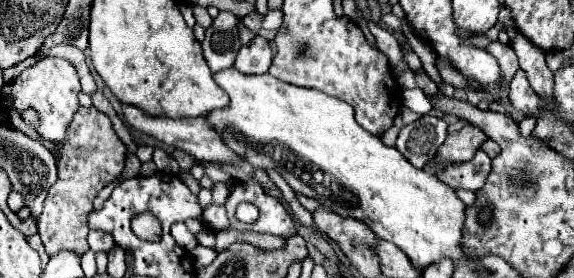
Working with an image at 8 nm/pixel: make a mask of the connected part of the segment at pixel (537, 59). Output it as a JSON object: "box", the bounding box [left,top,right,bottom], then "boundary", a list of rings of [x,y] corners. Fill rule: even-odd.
{"box":[512,32,554,106],"boundary":[[[520,32],[512,40],[512,48],[518,56],[520,68],[524,70],[530,86],[536,92],[540,92],[540,98],[544,98],[544,102],[548,102],[548,106],[552,106],[552,78],[554,78],[554,74],[548,70],[548,66],[544,62],[544,52],[540,48],[536,48]]]}

